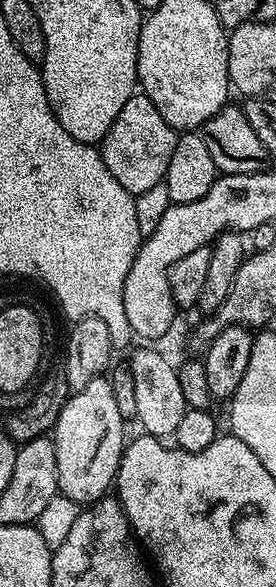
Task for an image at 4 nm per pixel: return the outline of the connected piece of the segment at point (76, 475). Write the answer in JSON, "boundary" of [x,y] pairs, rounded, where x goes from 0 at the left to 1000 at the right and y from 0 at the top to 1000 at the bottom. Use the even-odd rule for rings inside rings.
{"boundary":[[[402,644],[326,649],[293,666],[261,666],[210,717],[181,736],[196,779],[210,785],[210,838],[254,853],[330,860],[409,835],[420,802],[449,775],[457,717],[428,704]]]}

